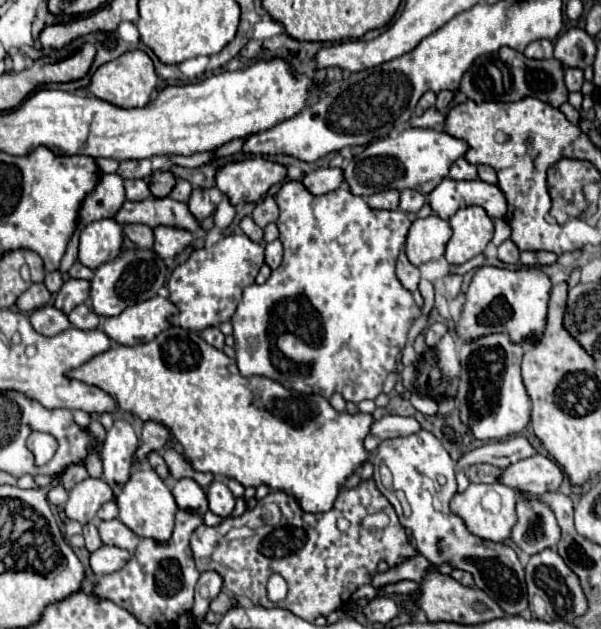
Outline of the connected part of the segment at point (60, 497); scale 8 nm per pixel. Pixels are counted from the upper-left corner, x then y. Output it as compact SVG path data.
M56 486L48 492L48 502L54 506L64 506L66 500L68 500L68 492L62 486Z

